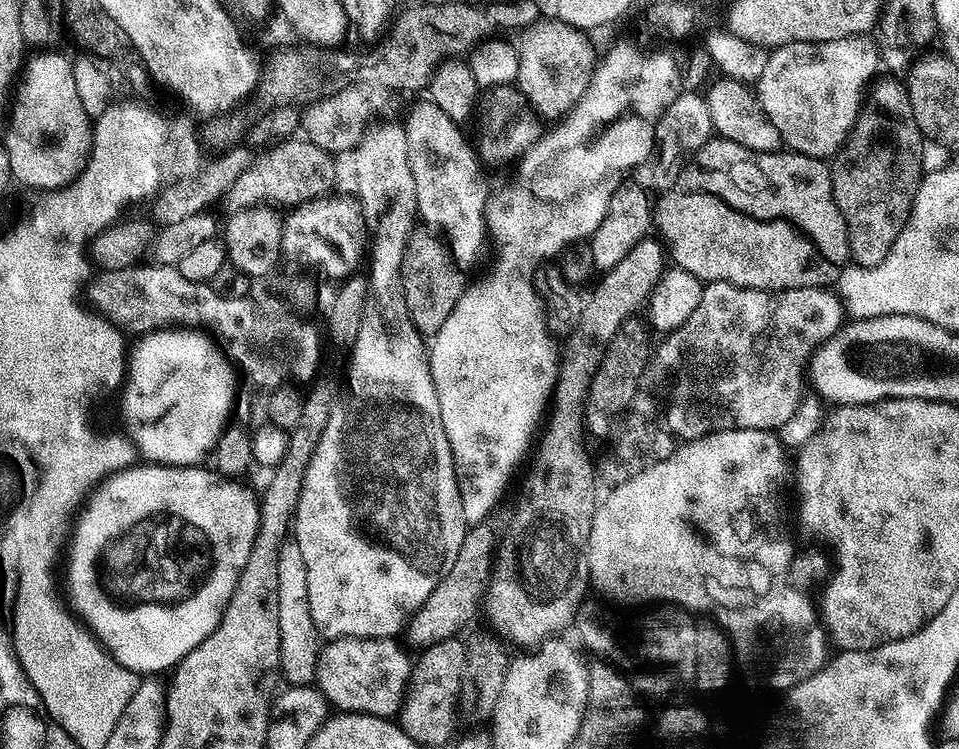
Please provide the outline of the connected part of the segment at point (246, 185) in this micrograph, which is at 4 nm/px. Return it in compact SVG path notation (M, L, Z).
M284 138L273 148L266 149L261 156L259 153L251 166L242 170L238 182L234 182L231 190L224 195L222 204L228 207L229 213L255 208L265 202L273 206L310 204L319 201L319 196L331 190L336 172L338 164L329 149L314 146L307 138Z

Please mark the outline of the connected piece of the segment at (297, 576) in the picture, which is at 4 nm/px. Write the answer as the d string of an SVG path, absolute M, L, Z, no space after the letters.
M289 538L282 546L282 554L278 558L278 626L280 627L280 663L284 668L287 683L292 686L308 686L315 681L316 663L322 647L321 637L314 626L314 618L310 616L308 590L306 588L306 562L302 562L302 550L298 550L295 539Z

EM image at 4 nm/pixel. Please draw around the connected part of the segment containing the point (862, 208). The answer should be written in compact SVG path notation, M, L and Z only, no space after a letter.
M877 79L869 87L846 142L830 164L834 202L848 227L850 256L862 268L878 266L890 254L926 172L926 141L914 122L907 87L899 79L888 79Z

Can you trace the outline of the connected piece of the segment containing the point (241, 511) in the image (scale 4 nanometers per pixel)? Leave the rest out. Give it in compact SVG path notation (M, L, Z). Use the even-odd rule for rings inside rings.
M140 462L131 468L123 468L112 476L107 476L88 493L66 540L66 556L68 565L64 568L62 584L68 587L67 603L72 603L71 611L75 613L81 624L95 636L97 642L105 648L124 668L137 674L160 674L175 669L190 650L194 650L218 626L225 606L230 602L234 590L238 586L238 578L242 574L242 566L246 566L246 558L250 558L250 548L254 546L254 538L260 521L260 506L257 493L247 492L243 483L235 479L220 476L211 467L177 466L175 464L154 464Z

